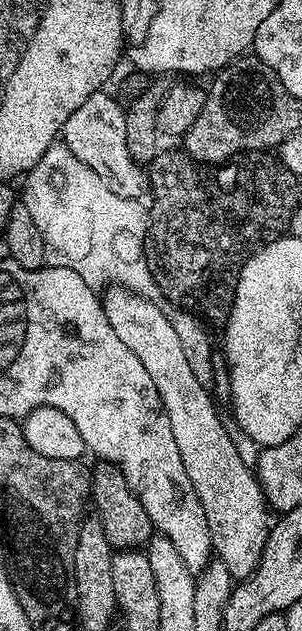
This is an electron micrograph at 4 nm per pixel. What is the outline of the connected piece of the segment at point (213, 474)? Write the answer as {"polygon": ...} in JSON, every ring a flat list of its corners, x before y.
{"polygon":[[106,289,103,301,107,320,111,320,111,328,115,328,115,336,119,336,119,340,135,352,139,364,147,368,147,376,151,376,155,392,159,392,167,420,171,420,171,433,175,435,179,456,183,456,183,468,187,468,187,476,191,476,191,484,203,504,216,557,227,564,227,572,231,572,233,579,250,578,257,570,271,529,270,511,256,473,250,463,239,456,226,423,221,423,205,391,206,383,191,372,183,344,179,344,179,336,175,336,175,328,171,328,169,323,170,317,149,299,141,298,130,290]]}

